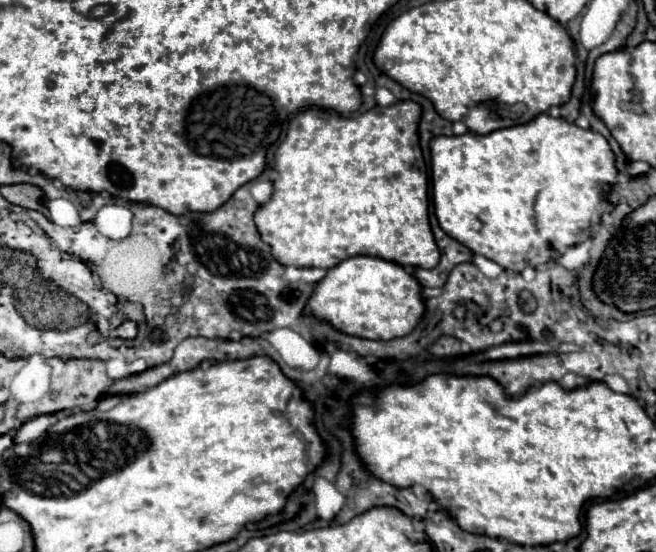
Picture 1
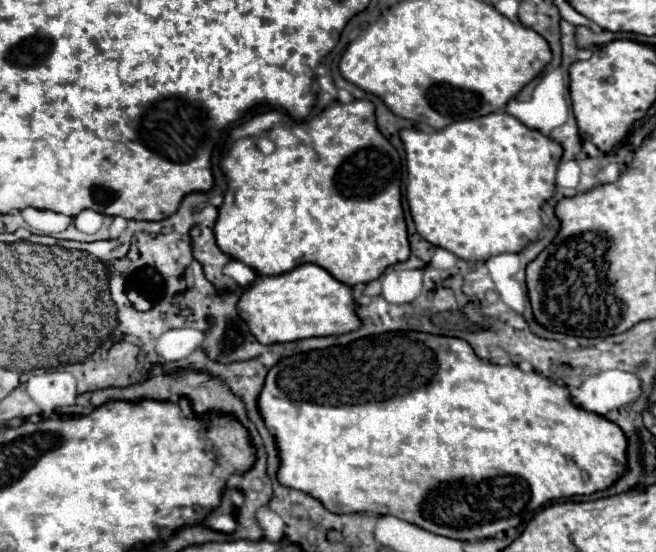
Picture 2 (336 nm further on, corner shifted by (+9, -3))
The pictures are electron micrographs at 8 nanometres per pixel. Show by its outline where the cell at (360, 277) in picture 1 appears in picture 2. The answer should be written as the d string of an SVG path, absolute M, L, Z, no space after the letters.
M300 264L278 276L256 276L256 280L240 294L236 310L260 344L336 336L360 326L350 286L338 282L316 264Z

